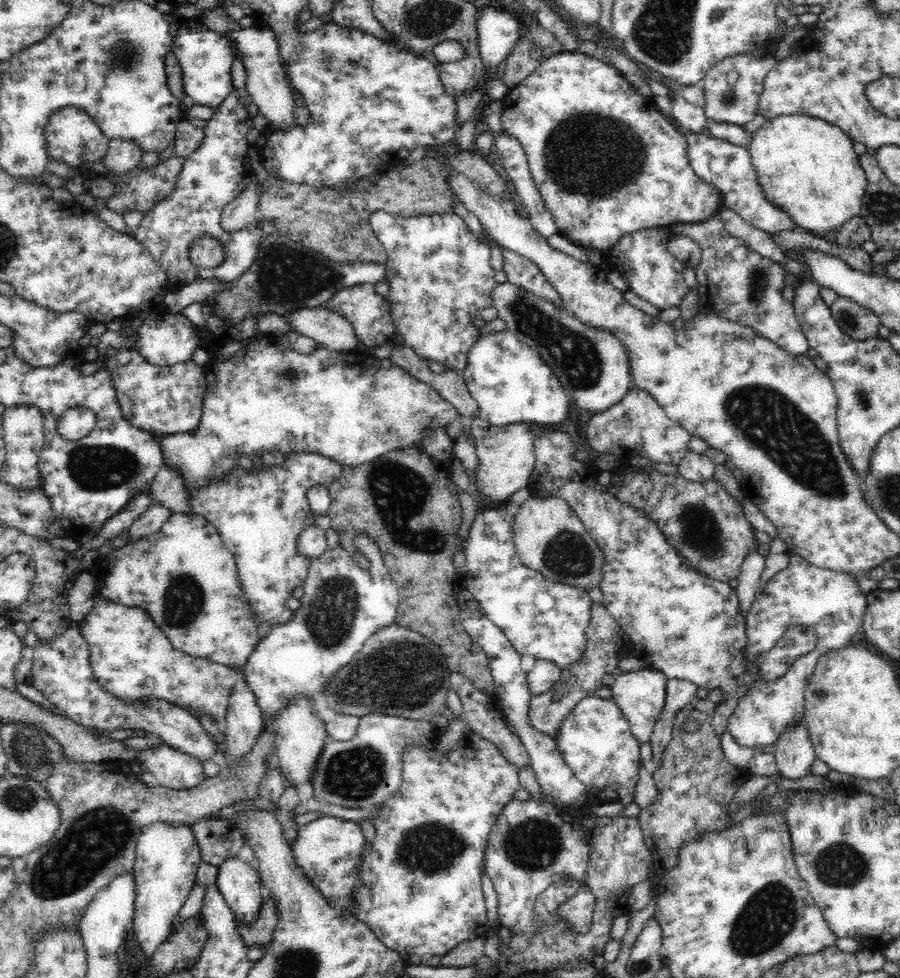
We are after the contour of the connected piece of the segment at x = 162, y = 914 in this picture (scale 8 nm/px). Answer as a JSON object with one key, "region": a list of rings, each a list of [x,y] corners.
{"region":[[[158,821],[143,828],[137,840],[135,865],[132,867],[137,889],[132,928],[143,956],[152,955],[171,933],[172,921],[195,886],[201,862],[200,847],[191,824]]]}

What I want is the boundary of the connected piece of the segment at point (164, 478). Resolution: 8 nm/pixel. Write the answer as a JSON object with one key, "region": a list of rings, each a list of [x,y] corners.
{"region":[[[164,463],[147,490],[152,495],[152,502],[162,503],[173,513],[190,511],[188,493],[184,489],[184,479],[180,471],[172,465]]]}

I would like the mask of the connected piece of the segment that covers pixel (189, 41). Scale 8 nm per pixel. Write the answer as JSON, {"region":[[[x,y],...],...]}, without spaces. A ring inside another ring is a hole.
{"region":[[[188,20],[183,23],[174,38],[171,52],[180,63],[186,97],[190,96],[194,104],[210,105],[216,110],[217,106],[234,90],[231,68],[238,56],[228,38],[212,32],[200,22]]]}

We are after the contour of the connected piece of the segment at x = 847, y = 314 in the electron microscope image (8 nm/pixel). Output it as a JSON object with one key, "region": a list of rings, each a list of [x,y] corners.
{"region":[[[837,297],[831,304],[832,317],[839,323],[840,329],[853,339],[872,338],[878,335],[879,315],[856,301]]]}

